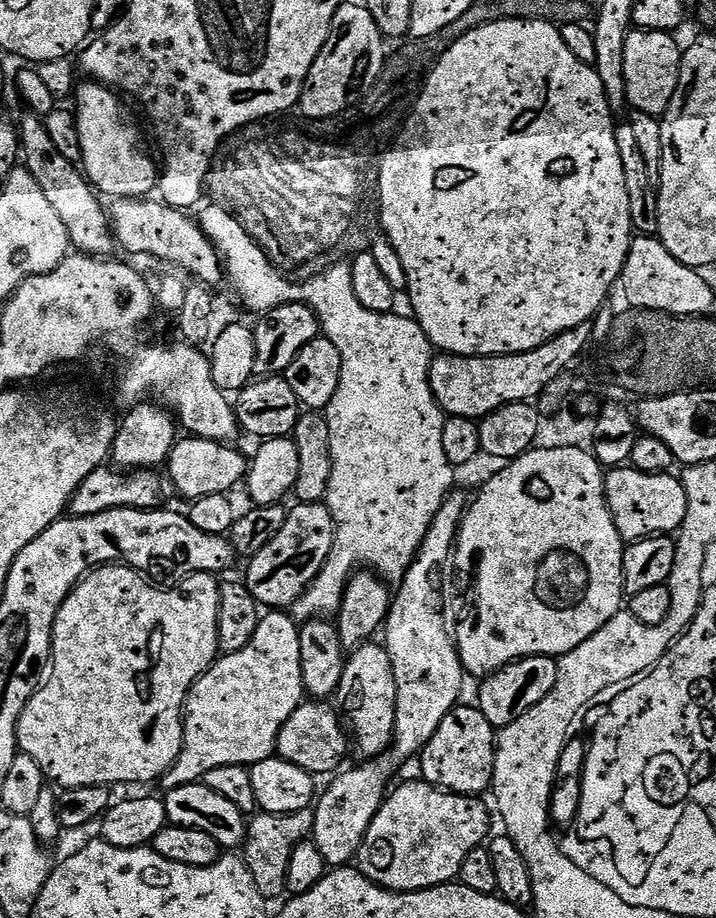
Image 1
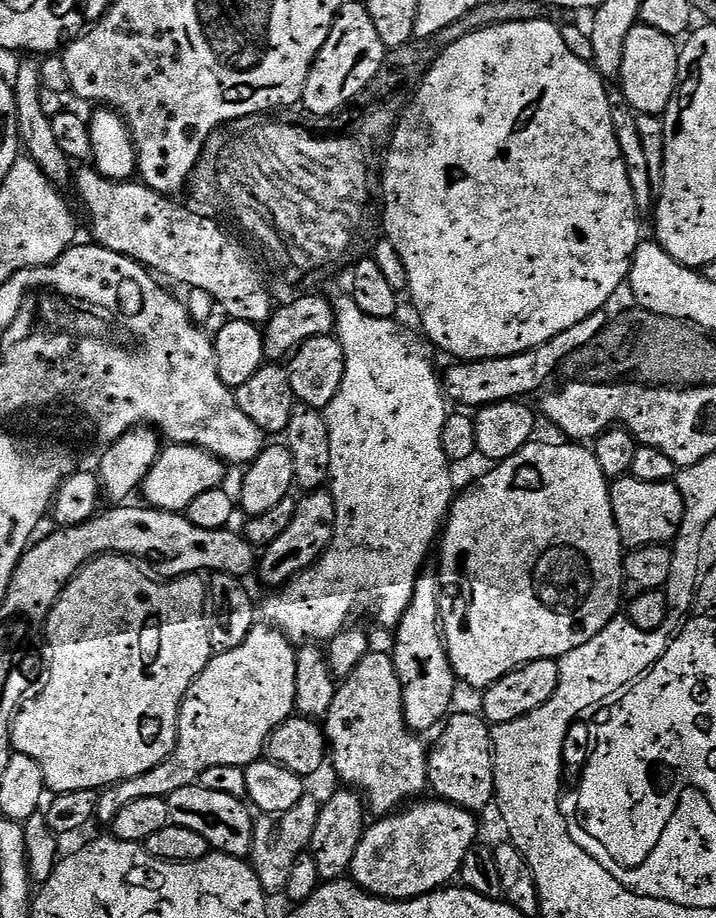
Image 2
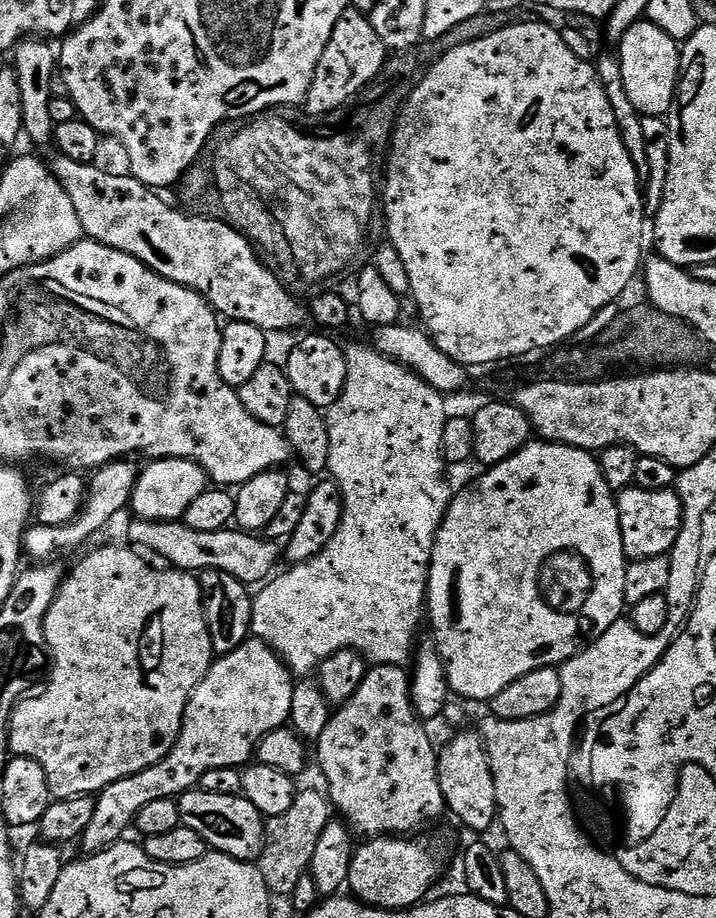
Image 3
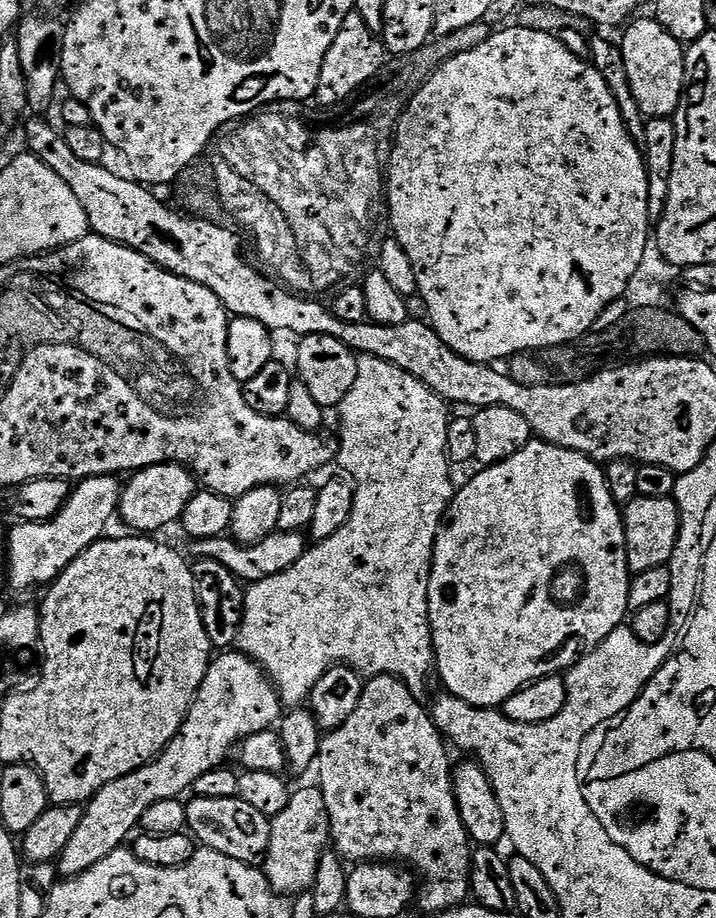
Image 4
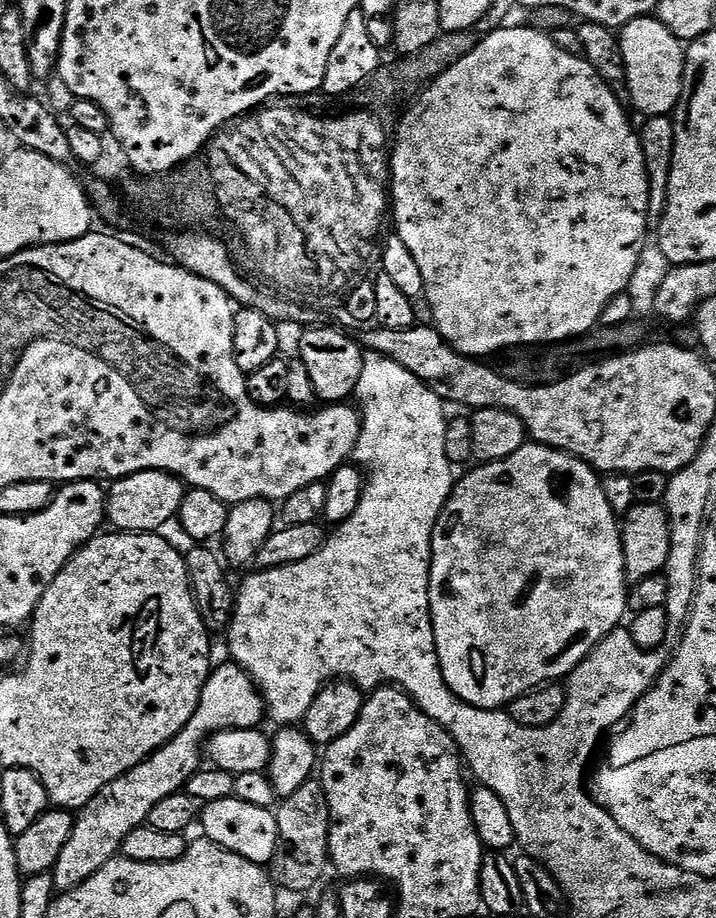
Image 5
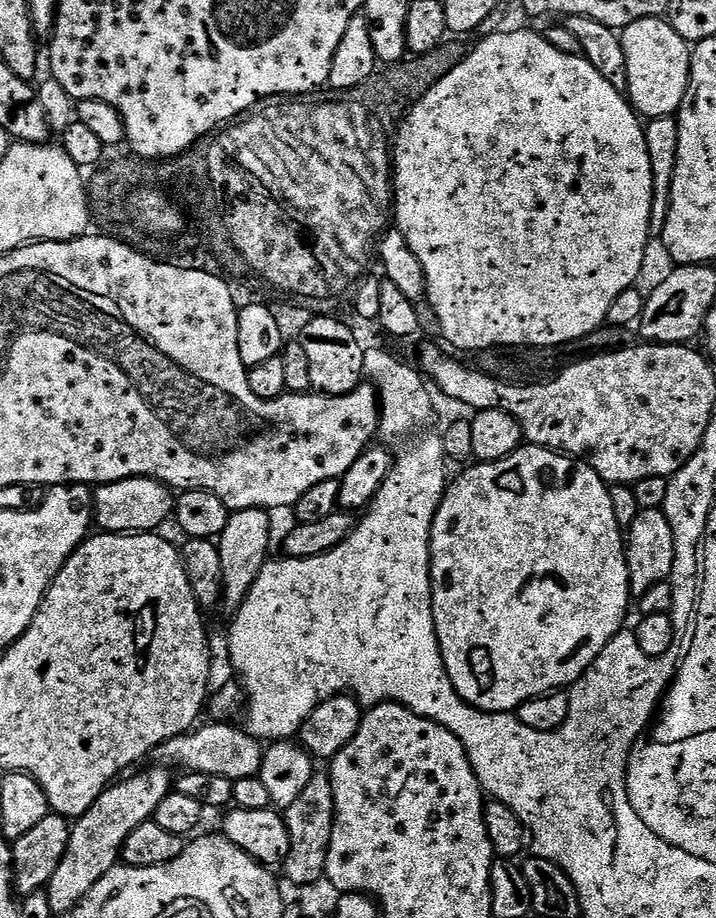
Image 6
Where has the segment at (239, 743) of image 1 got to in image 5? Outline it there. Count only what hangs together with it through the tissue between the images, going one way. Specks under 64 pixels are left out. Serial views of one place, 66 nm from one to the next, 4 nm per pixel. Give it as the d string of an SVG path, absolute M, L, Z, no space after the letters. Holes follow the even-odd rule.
M227 663L221 668L220 665L213 667L212 671L208 673L208 680L204 683L202 690L202 698L198 702L198 710L194 710L188 725L169 744L165 744L153 756L148 757L136 768L130 769L124 776L114 778L114 782L106 785L86 807L79 809L76 825L70 834L70 842L66 842L66 847L62 849L62 858L58 858L55 868L50 873L57 893L63 894L80 884L85 884L90 877L98 874L98 870L102 870L102 866L106 866L106 862L117 859L128 835L147 821L150 810L154 810L154 806L158 806L158 802L162 802L162 798L170 798L176 792L187 789L189 778L201 771L200 756L202 760L202 753L213 732L225 732L231 728L259 729L263 725L263 720L266 720L266 705L264 697L260 695L260 689L239 664Z

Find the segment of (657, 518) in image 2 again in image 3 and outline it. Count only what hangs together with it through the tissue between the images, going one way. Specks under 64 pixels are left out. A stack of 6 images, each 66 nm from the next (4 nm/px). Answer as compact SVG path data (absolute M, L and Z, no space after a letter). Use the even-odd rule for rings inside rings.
M635 486L616 496L616 509L622 530L622 546L629 561L669 555L676 548L682 530L684 504L674 490L642 490Z

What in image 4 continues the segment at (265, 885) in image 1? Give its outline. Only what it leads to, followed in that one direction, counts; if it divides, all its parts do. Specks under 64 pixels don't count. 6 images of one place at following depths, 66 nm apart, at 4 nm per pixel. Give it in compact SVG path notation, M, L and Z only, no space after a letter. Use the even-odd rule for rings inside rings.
M319 787L296 788L286 810L271 817L270 846L262 860L262 871L268 878L273 893L299 897L312 887L318 874L318 862L322 862L330 844L330 825L326 798Z

